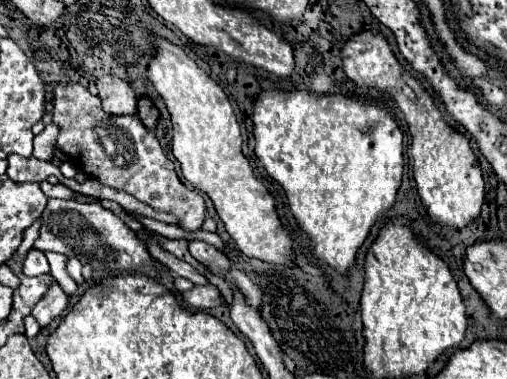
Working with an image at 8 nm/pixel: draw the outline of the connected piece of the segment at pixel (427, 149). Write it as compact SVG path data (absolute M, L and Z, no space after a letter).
M368 29L354 33L342 47L342 69L358 87L384 91L402 109L412 135L410 157L414 159L414 179L428 215L454 229L472 223L484 203L484 179L478 157L470 147L470 139L446 123L430 93L400 65L386 37Z

